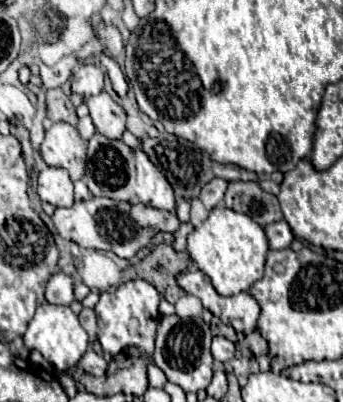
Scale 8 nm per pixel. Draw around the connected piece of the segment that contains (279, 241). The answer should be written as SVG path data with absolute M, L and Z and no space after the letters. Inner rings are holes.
M285 220L267 224L265 226L265 234L267 234L267 240L269 240L269 248L271 250L283 250L293 240L293 232L291 232L291 228L287 228L287 222Z

